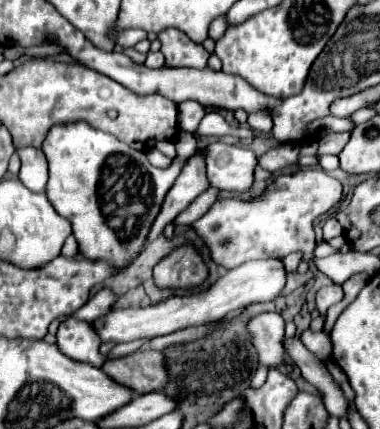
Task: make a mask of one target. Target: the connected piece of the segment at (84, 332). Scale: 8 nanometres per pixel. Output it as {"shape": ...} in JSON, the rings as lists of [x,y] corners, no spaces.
{"shape":[[[66,319],[58,327],[58,347],[60,351],[76,361],[90,363],[94,367],[102,367],[106,355],[100,353],[100,337],[96,337],[96,329],[88,321],[80,319]]]}

